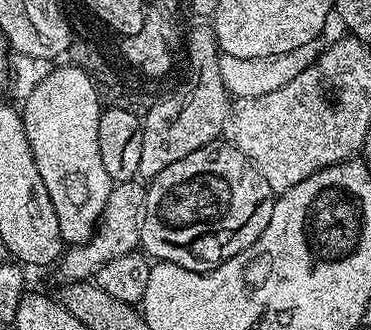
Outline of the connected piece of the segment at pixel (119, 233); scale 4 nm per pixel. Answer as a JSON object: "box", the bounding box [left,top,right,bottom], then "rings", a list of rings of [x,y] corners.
{"box":[59,182,145,281],"rings":[[[114,182],[111,193],[107,197],[107,205],[97,223],[93,236],[83,244],[73,245],[62,254],[59,260],[62,280],[89,281],[96,276],[107,261],[115,261],[115,257],[123,257],[123,253],[131,253],[141,246],[141,214],[145,211],[145,187],[140,182]]]}

